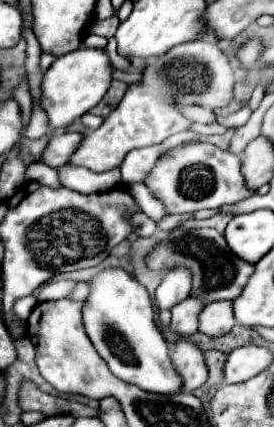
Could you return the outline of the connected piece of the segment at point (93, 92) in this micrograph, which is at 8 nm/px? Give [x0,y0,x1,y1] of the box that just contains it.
[39,46,113,132]

